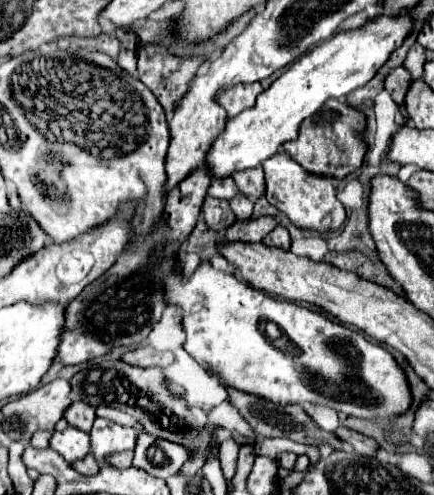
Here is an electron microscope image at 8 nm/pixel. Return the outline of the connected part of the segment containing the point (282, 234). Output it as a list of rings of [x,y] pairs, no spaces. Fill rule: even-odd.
[[[279,225],[263,239],[263,243],[265,245],[275,245],[275,247],[281,247],[281,249],[289,249],[291,247],[291,237],[289,237],[289,231]]]

